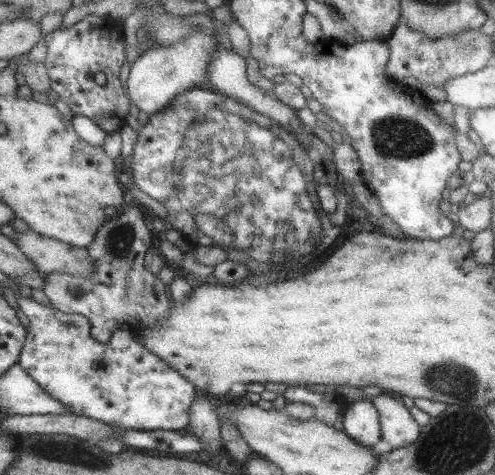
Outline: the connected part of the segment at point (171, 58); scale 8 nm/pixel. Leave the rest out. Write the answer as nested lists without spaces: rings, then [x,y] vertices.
[[[201,30],[169,46],[145,46],[137,60],[131,63],[127,74],[125,92],[127,92],[130,103],[141,112],[151,115],[172,98],[183,94],[184,90],[204,86],[206,80],[204,70],[214,55],[214,48],[217,44],[219,43],[214,40],[212,34],[209,35]]]

